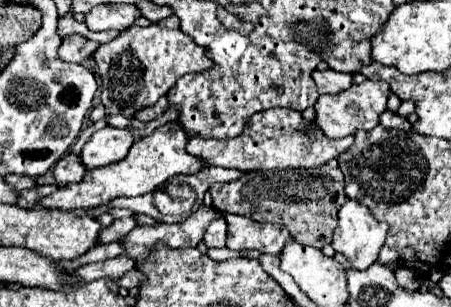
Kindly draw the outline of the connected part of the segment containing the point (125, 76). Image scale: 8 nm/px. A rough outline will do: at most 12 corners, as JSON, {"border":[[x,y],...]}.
{"border":[[177,16],[125,28],[93,58],[129,120],[213,64]]}

